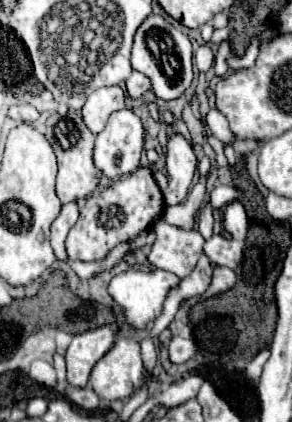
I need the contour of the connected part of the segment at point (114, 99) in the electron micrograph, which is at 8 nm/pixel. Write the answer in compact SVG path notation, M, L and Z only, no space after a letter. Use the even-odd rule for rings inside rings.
M110 86L110 88L100 88L92 92L82 106L82 118L84 124L92 134L100 134L110 118L112 112L124 108L124 98L126 92L120 86Z

